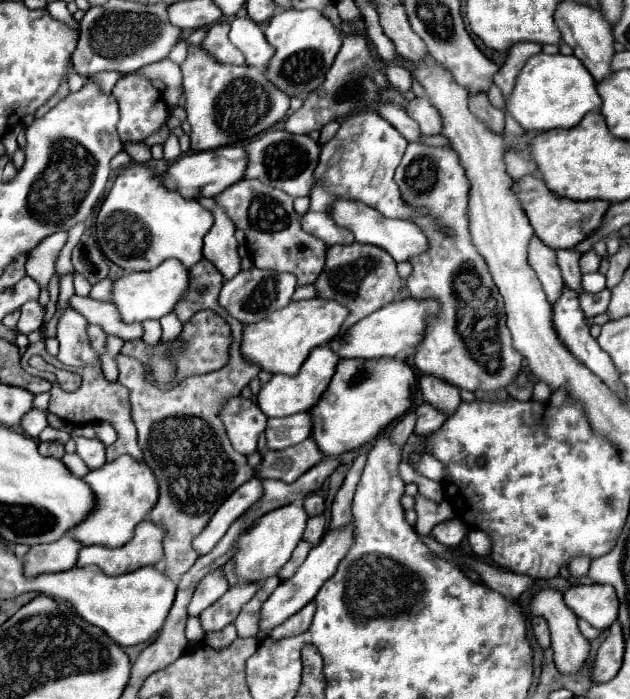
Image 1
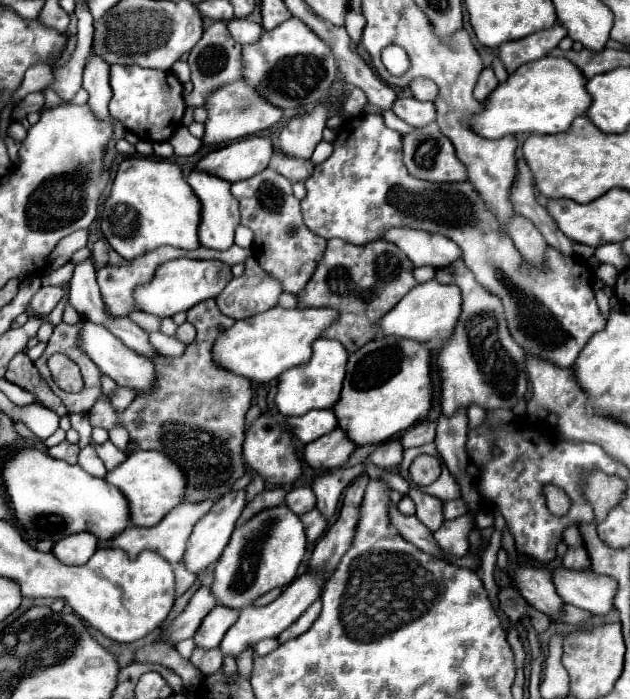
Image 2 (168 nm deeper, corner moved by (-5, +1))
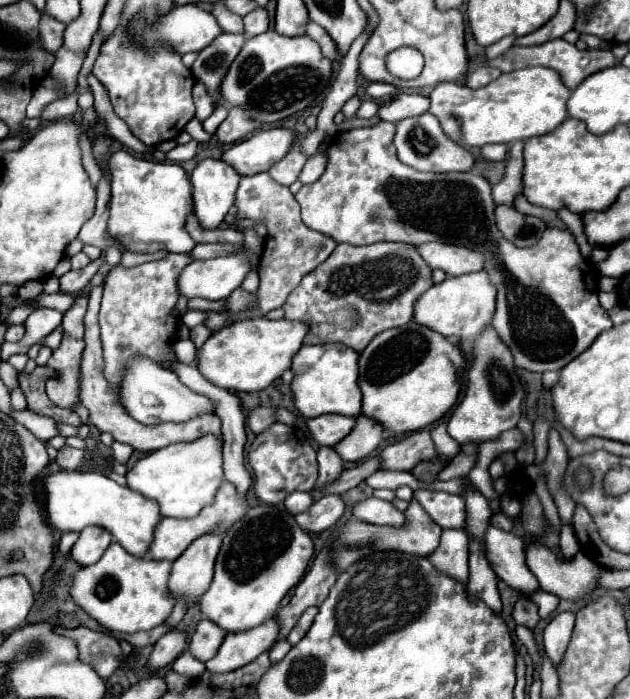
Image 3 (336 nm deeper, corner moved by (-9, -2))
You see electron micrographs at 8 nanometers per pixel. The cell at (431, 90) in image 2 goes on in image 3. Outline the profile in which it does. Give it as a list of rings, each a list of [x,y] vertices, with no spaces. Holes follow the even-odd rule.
[[[537,66],[501,74],[495,82],[471,90],[469,86],[443,82],[429,94],[429,112],[437,116],[443,132],[459,146],[479,148],[485,144],[511,144],[553,132],[567,118],[567,100],[571,90],[563,86],[555,70]]]

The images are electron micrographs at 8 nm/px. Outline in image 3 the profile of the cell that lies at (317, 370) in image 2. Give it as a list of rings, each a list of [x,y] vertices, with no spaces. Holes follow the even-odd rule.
[[[319,344],[319,346],[303,346],[301,350],[297,350],[297,354],[293,356],[293,364],[291,370],[295,372],[291,390],[295,394],[295,408],[299,410],[301,416],[305,418],[313,418],[319,414],[343,414],[343,416],[353,416],[357,418],[361,414],[361,390],[357,386],[357,378],[359,378],[359,354],[343,344]]]

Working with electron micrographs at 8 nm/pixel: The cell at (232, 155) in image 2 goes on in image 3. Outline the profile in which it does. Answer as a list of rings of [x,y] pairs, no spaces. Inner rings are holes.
[[[269,128],[269,130],[261,130],[237,144],[233,144],[225,154],[223,160],[227,164],[231,164],[241,176],[249,176],[249,174],[259,174],[259,172],[267,172],[277,160],[281,160],[293,146],[293,142],[299,140],[299,132],[295,128]]]

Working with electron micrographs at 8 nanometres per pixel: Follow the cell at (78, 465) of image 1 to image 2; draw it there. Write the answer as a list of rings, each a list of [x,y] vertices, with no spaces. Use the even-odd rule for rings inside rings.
[[[87,445],[85,449],[81,449],[81,453],[79,453],[79,465],[81,465],[89,475],[95,475],[95,477],[103,477],[103,475],[107,473],[103,461],[95,455],[95,451],[93,451],[91,445]]]

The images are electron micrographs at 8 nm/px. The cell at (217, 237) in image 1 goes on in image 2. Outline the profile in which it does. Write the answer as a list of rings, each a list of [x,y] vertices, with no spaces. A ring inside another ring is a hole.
[[[191,171],[187,181],[203,205],[203,217],[201,217],[201,225],[199,225],[201,245],[209,247],[209,249],[227,251],[229,247],[235,245],[233,235],[235,235],[235,227],[239,225],[239,201],[229,193],[231,183],[227,183],[219,177],[213,177],[209,173],[201,173],[201,171]]]

